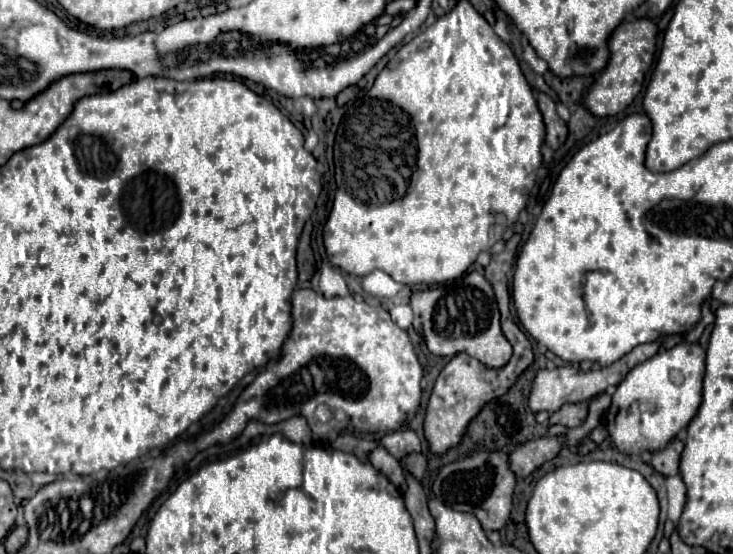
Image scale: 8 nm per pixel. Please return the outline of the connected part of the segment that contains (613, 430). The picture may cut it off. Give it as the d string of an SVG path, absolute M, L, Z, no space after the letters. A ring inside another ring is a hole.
M677 344L671 350L657 352L643 364L637 364L625 380L617 386L611 406L605 414L605 428L609 432L609 442L613 448L617 448L621 454L643 454L643 452L657 452L663 450L681 430L689 426L689 422L695 418L699 406L701 406L701 390L703 390L703 376L705 376L705 350L699 344ZM671 372L681 374L681 382L675 382L671 378Z

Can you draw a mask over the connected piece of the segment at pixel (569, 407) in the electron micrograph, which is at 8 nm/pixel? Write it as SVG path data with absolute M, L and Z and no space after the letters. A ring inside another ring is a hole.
M587 402L565 404L557 412L551 414L549 426L561 424L561 426L567 426L567 428L577 428L577 426L581 426L585 422L585 416L587 416Z

